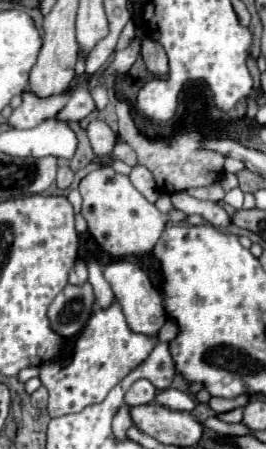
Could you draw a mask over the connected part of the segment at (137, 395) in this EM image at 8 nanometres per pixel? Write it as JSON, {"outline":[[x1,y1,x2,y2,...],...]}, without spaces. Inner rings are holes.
{"outline":[[139,379,135,381,129,391,125,393,125,403,127,405,147,405,155,399,155,387,147,381,147,379]]}

